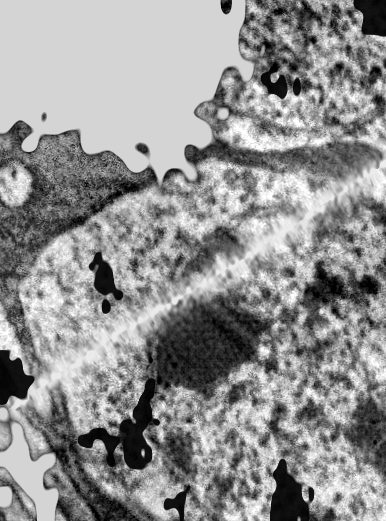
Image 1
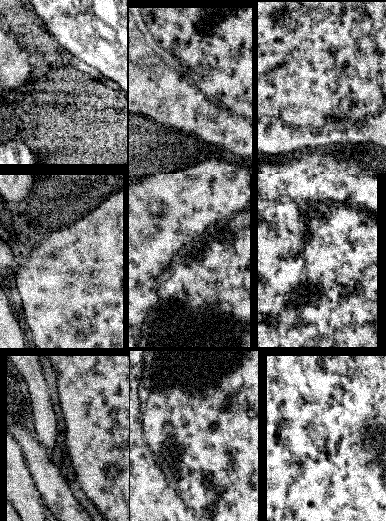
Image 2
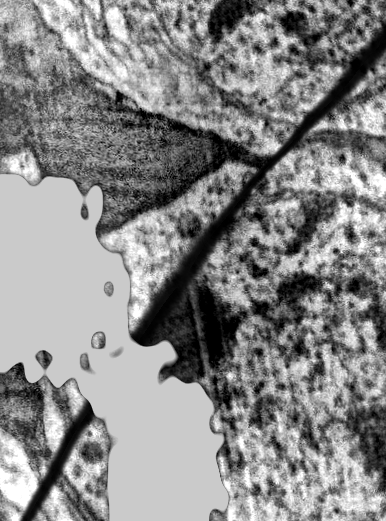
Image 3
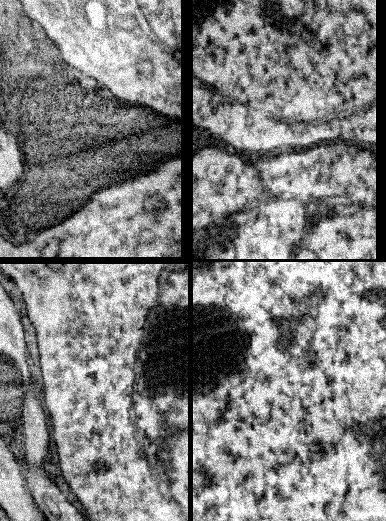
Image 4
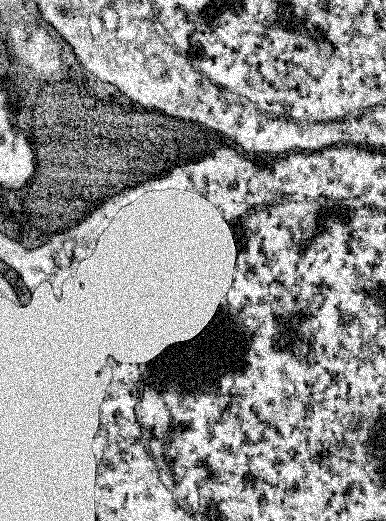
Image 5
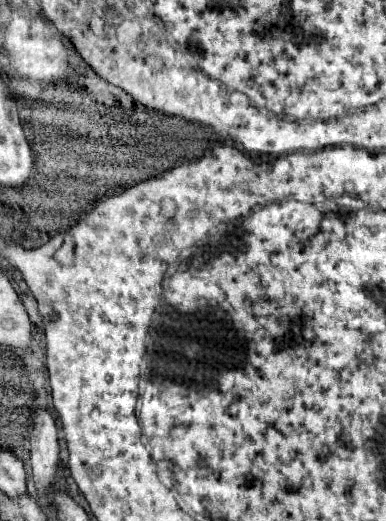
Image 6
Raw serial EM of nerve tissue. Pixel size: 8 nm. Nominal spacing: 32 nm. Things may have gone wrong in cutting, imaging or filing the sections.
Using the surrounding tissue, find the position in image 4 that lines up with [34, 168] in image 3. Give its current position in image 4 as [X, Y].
[15, 160]

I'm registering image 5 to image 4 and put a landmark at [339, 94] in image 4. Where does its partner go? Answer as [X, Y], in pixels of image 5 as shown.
[349, 96]

